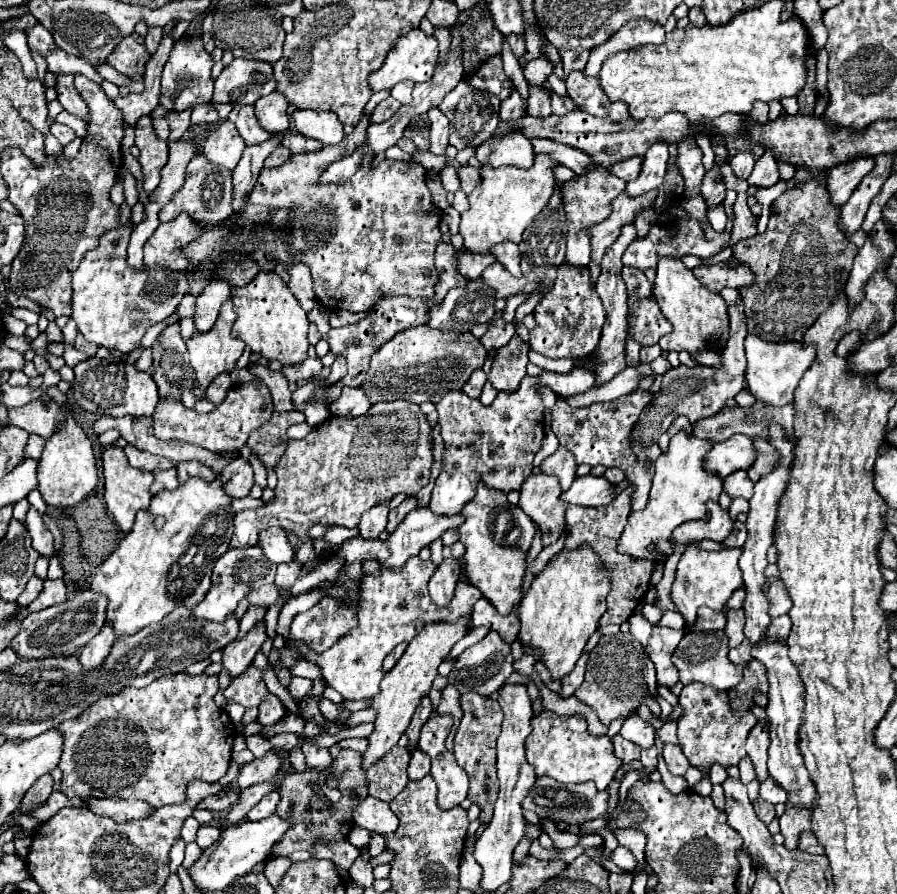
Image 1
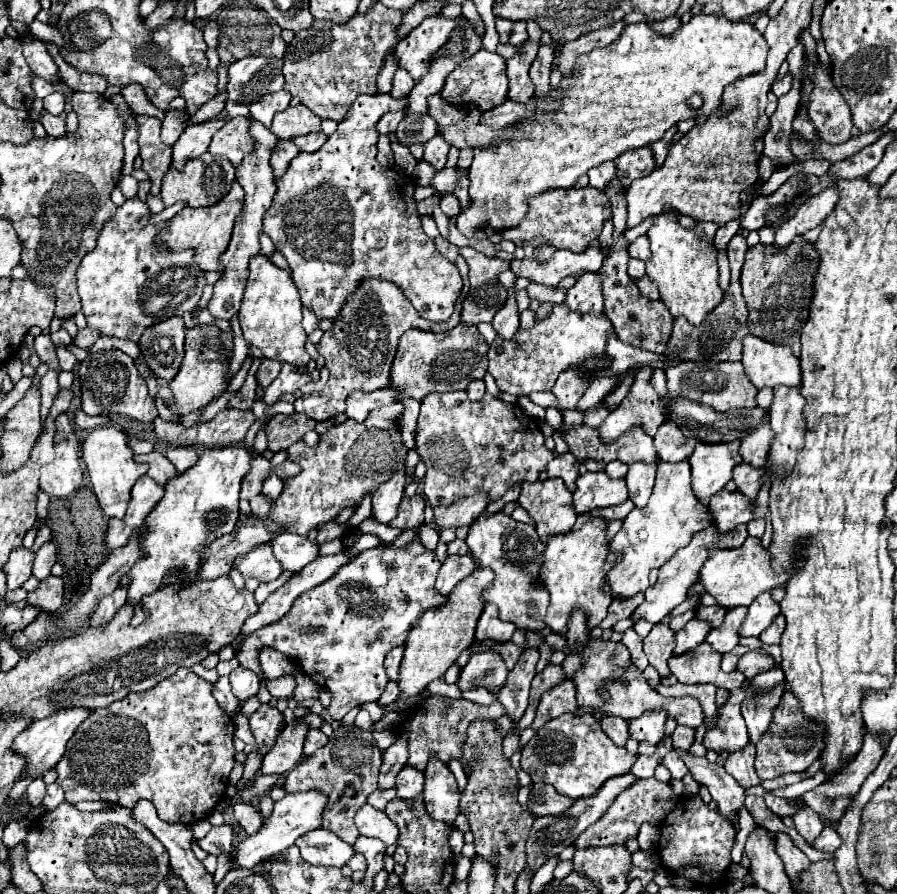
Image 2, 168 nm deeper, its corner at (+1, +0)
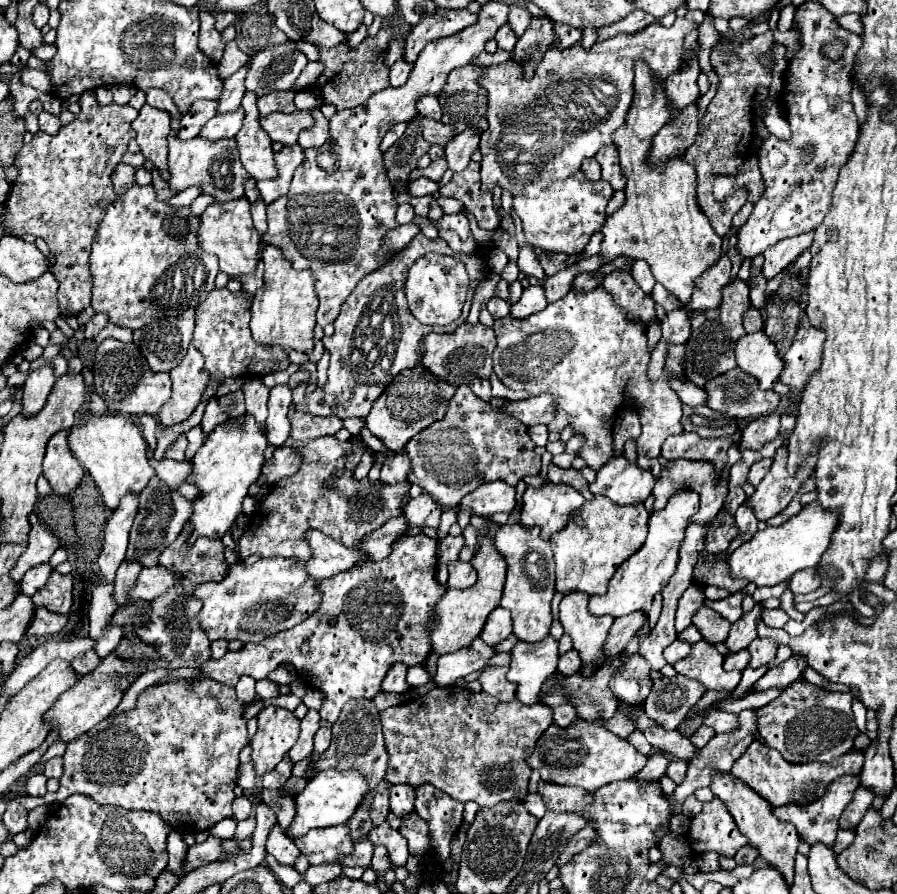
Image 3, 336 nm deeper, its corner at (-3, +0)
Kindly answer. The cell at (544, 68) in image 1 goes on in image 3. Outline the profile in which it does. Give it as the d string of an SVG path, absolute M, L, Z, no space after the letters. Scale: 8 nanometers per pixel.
M636 10L636 12L632 12L632 16L626 16L624 20L616 22L616 24L610 24L608 28L602 28L598 40L604 40L604 38L608 38L608 36L616 36L616 34L620 34L620 32L636 34L636 32L644 30L646 26L650 26L650 24L654 24L654 22L656 22L654 16L648 16L648 12L644 12L644 10Z

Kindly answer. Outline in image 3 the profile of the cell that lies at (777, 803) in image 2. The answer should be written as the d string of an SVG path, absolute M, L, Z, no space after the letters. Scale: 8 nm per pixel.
M842 776L840 780L834 780L834 784L828 786L826 796L822 796L820 800L808 804L808 806L798 806L798 804L788 804L788 808L774 808L774 814L778 816L778 820L782 822L790 822L796 826L798 836L802 840L806 840L810 846L822 842L824 846L832 848L834 840L836 840L836 832L838 832L838 818L842 814L842 810L850 804L852 800L852 792L860 786L858 776Z

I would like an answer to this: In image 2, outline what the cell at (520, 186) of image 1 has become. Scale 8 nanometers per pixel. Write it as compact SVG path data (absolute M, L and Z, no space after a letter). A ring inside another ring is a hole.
M698 14L698 16L692 16L692 20L688 24L682 24L676 32L668 34L668 36L662 36L662 34L656 34L652 32L644 22L638 22L638 24L628 24L622 32L622 36L618 36L612 44L604 46L604 48L596 48L592 50L588 56L582 56L580 62L576 62L574 70L580 70L580 76L574 78L572 74L568 78L562 78L560 82L560 88L558 90L550 90L548 94L536 98L536 110L538 114L532 118L532 120L524 120L524 128L528 126L528 132L534 132L532 140L516 140L516 144L502 144L500 148L486 148L486 150L478 150L474 152L474 162L468 170L468 178L470 178L470 206L464 208L460 212L460 216L456 218L456 226L458 230L472 238L476 232L486 232L486 230L508 230L508 228L514 228L516 224L520 224L520 220L526 216L524 212L528 212L528 200L532 196L538 196L538 194L544 194L544 192L550 192L550 190L558 190L558 188L570 188L576 184L576 180L586 174L590 168L594 166L600 166L602 162L606 160L616 160L622 152L626 152L628 148L642 148L646 146L648 142L652 140L658 140L668 128L672 128L674 124L678 124L680 120L688 120L690 116L712 116L716 112L720 112L722 108L722 94L726 90L726 86L730 86L732 82L736 80L742 80L750 74L756 74L756 72L762 72L764 70L764 60L766 60L766 54L768 54L768 44L766 40L762 38L762 34L754 28L754 24L750 22L730 22L726 20L724 16L716 16L716 14ZM694 94L700 94L702 96L702 106L700 108L692 108L688 102ZM554 98L562 98L558 104L554 102Z

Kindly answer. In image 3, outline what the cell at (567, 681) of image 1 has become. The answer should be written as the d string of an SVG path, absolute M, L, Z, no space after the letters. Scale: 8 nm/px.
M454 684L454 686L446 686L446 688L434 686L422 696L416 696L416 698L404 702L404 704L388 708L388 710L380 712L380 720L382 720L382 726L384 726L386 752L388 752L388 768L386 768L386 776L384 776L386 782L390 782L390 784L410 784L410 786L432 784L438 790L442 790L448 796L452 796L454 800L460 800L460 802L470 802L472 800L480 808L492 808L492 806L496 806L498 802L504 802L504 800L524 800L524 796L528 794L528 778L530 778L532 768L526 764L526 758L534 752L536 740L542 736L542 732L552 724L552 712L548 712L548 708L544 708L542 704L524 706L518 700L512 700L510 704L500 704L498 700L492 700L492 696L488 696L486 692L478 692L476 694L476 692L472 692L472 690L464 688L464 686L460 688L460 686Z

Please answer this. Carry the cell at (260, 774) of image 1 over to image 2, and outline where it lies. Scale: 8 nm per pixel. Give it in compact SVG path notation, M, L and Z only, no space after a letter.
M302 722L288 724L276 738L274 746L270 748L272 752L264 756L260 772L262 774L290 772L294 764L298 764L298 760L302 758L302 744L304 744L306 732L308 732L308 726Z

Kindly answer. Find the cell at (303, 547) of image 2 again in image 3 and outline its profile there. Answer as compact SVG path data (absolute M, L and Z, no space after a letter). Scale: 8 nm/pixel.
M308 532L308 544L312 548L312 558L306 562L306 568L318 582L368 562L368 556L362 550L346 548L340 540L322 532Z

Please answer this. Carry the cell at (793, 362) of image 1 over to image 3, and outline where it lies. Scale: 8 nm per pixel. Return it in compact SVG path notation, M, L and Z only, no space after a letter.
M764 330L738 338L734 352L738 368L758 378L762 390L770 390L778 382L784 362Z

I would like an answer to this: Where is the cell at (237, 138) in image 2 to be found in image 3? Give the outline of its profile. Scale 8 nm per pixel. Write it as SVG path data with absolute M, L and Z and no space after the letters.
M246 92L242 98L246 118L242 130L236 134L236 144L238 144L240 160L252 178L274 180L278 176L278 170L274 164L272 140L268 140L268 134L258 124L260 114L256 108L256 98L258 96L254 92Z

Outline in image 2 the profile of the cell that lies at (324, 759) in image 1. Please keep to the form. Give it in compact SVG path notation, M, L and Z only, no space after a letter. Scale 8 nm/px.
M310 730L304 740L304 756L312 756L316 750L320 750L326 744L328 744L326 734L322 734L320 730Z

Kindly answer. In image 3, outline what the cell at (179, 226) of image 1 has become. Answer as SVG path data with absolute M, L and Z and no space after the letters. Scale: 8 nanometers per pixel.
M244 198L222 202L222 204L210 204L206 208L206 212L202 214L200 246L202 246L202 250L218 256L220 270L226 272L228 276L244 276L244 274L256 270L256 264L260 260L260 256L258 256L260 242L262 242L262 236L258 234L258 230L252 224L250 202Z

